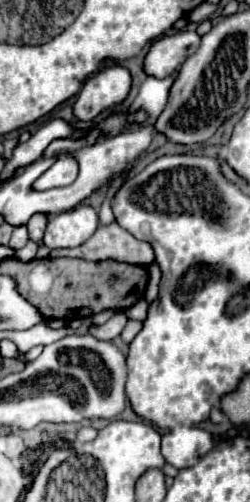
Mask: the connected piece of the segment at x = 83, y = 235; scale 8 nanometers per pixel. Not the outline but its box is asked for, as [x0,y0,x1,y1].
[44,205,98,247]

